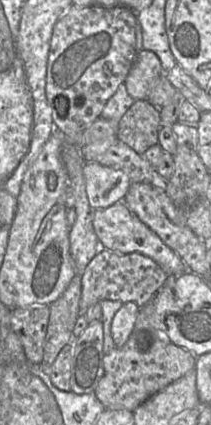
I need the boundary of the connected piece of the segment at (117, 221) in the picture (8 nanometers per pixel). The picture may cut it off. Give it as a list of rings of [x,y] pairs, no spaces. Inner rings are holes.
[[[123,202],[93,212],[93,228],[101,243],[101,248],[122,254],[140,253],[152,259],[169,277],[178,276],[187,267],[182,259],[144,224]]]

